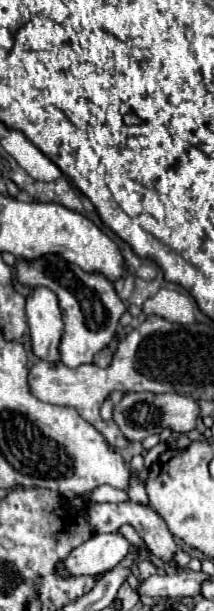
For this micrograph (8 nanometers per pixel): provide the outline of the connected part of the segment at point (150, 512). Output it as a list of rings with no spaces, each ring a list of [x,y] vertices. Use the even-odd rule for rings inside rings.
[[[126,500],[120,504],[92,504],[86,508],[86,512],[88,512],[88,524],[92,524],[92,528],[96,528],[96,532],[116,532],[120,526],[130,524],[156,556],[160,556],[168,564],[176,566],[172,560],[174,552],[178,550],[176,542],[164,524],[164,518],[150,504],[140,504],[140,502],[132,502],[132,500]]]

